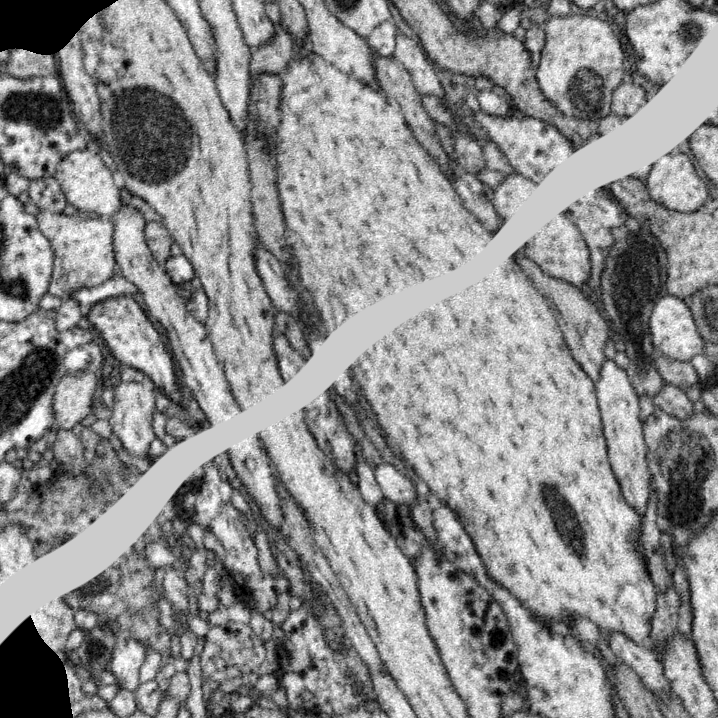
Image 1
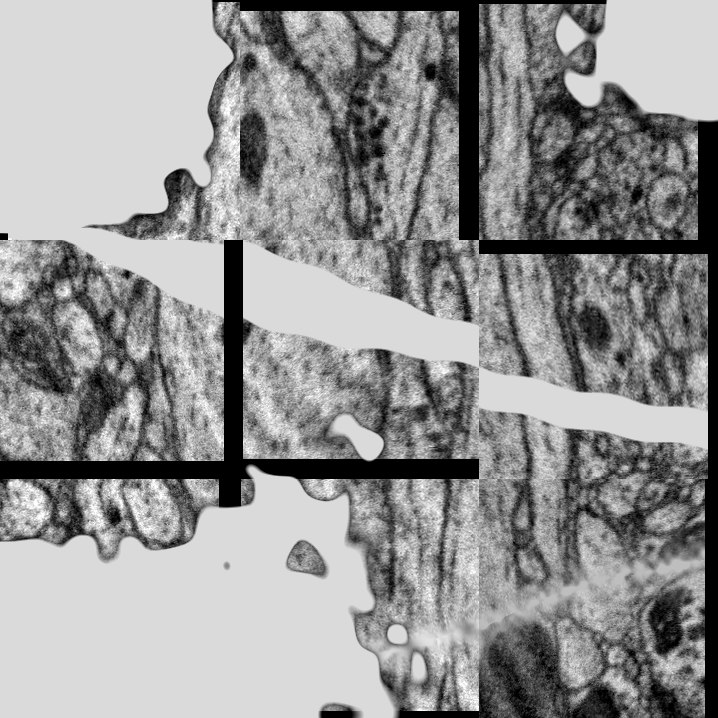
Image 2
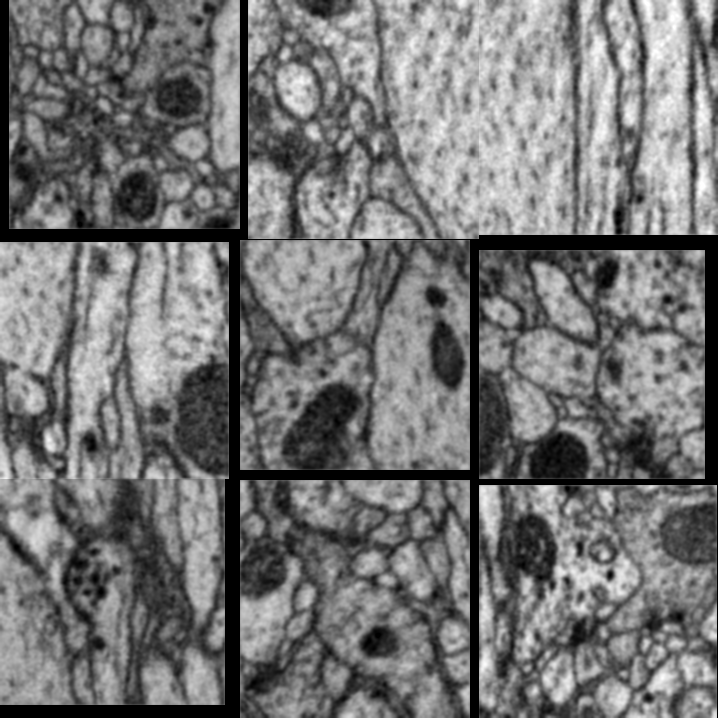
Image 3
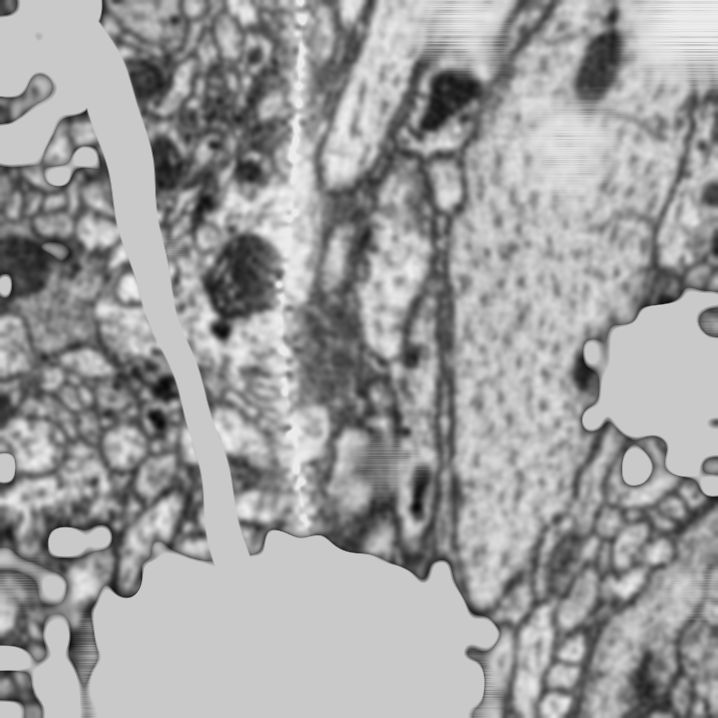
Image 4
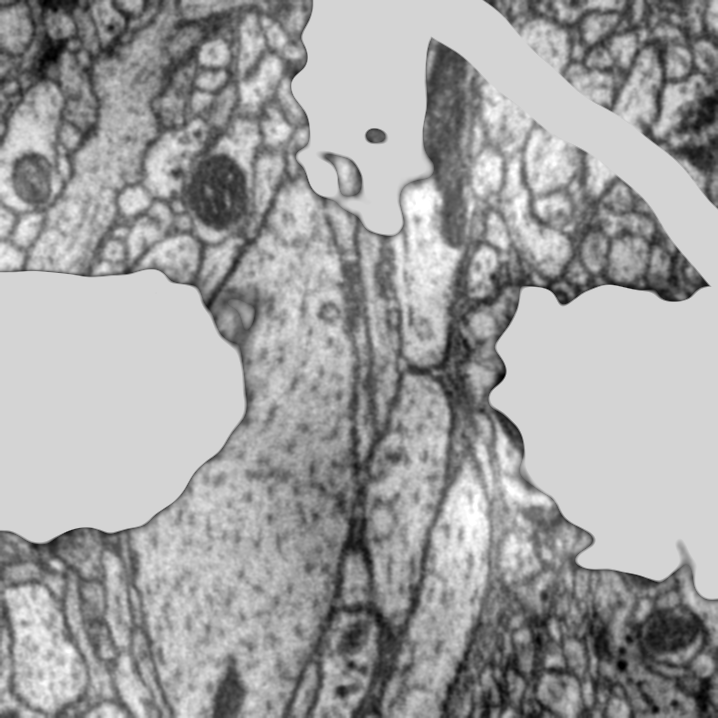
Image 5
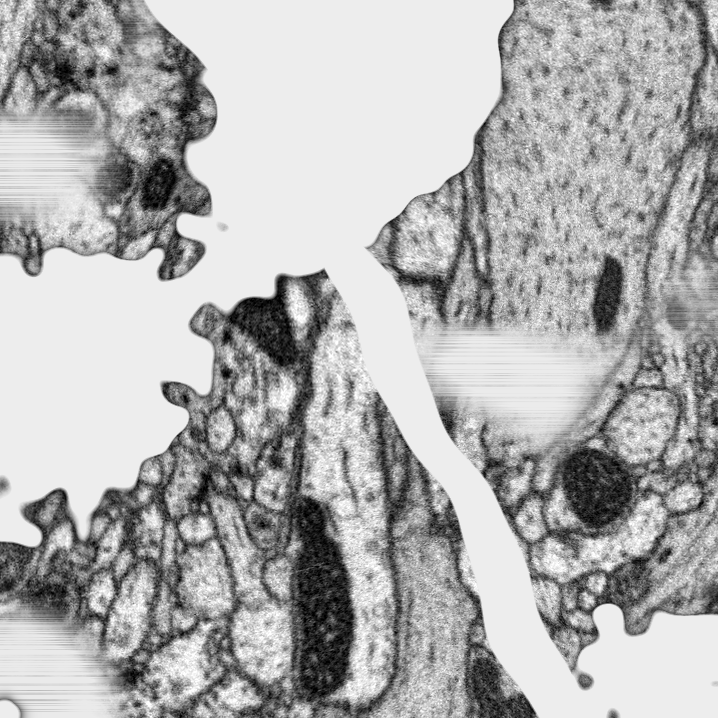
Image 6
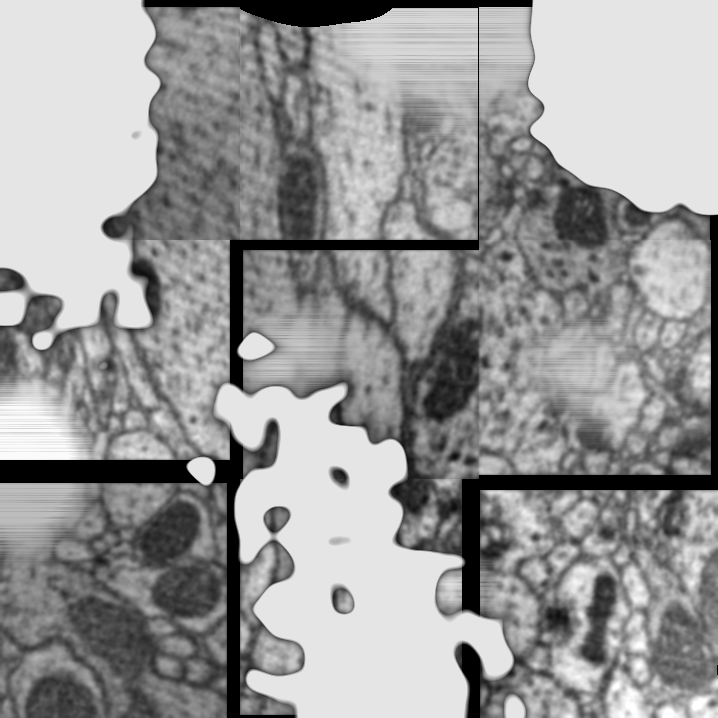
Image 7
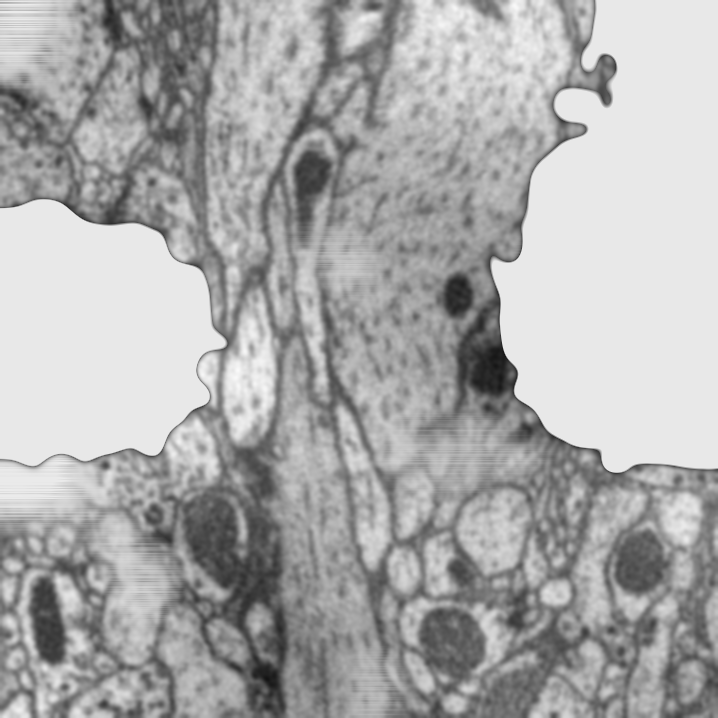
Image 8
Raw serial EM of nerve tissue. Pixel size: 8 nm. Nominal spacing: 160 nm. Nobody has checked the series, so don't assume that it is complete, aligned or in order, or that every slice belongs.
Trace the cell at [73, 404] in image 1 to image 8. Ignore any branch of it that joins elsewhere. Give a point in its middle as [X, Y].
[61, 539]

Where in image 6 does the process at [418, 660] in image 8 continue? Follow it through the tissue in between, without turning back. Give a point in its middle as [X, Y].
[545, 594]

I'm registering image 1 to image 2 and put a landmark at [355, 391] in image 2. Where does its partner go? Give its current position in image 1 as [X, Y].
[395, 386]

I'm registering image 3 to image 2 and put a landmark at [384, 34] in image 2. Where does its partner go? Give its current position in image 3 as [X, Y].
[82, 483]

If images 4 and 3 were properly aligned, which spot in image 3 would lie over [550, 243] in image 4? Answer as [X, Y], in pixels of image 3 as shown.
[478, 19]

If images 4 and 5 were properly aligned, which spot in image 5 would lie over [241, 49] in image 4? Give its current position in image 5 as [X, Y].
[571, 672]

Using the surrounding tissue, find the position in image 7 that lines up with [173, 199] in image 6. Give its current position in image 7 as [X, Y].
[563, 238]

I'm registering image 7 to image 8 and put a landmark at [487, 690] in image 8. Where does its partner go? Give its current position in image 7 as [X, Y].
[136, 627]

